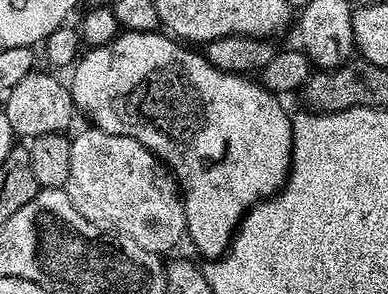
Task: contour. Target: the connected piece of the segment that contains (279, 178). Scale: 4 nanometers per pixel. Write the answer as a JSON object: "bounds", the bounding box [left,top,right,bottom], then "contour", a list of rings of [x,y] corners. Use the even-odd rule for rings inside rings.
{"bounds":[69,30,293,260],"contour":[[[124,30],[116,39],[109,41],[109,45],[101,45],[100,47],[84,50],[81,58],[74,64],[73,70],[70,72],[70,74],[72,73],[71,79],[69,78],[71,96],[76,108],[82,114],[84,111],[91,118],[88,120],[93,121],[94,126],[101,128],[105,133],[124,135],[125,137],[133,137],[137,141],[141,141],[141,145],[145,145],[145,149],[154,151],[167,164],[171,174],[175,176],[183,196],[183,208],[187,218],[186,238],[189,240],[189,243],[191,239],[192,245],[201,254],[207,255],[203,257],[206,257],[208,260],[218,259],[230,247],[235,232],[239,230],[239,224],[243,222],[243,216],[252,207],[262,203],[265,199],[270,199],[272,195],[278,195],[283,190],[283,184],[286,183],[287,175],[291,171],[291,150],[293,149],[293,137],[291,136],[292,116],[289,114],[289,111],[287,115],[286,109],[283,108],[284,100],[280,96],[266,91],[263,88],[263,84],[254,78],[246,75],[225,73],[221,69],[214,67],[212,63],[209,63],[207,58],[198,50],[184,45],[170,34],[159,34],[158,30]]]}

